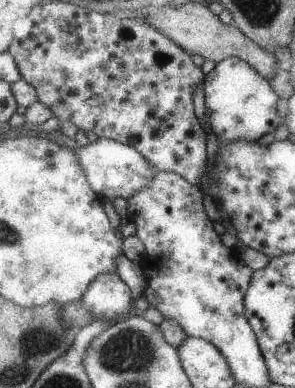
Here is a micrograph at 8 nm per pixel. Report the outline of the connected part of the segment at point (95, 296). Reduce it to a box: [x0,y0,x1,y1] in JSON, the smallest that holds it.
[82,272,133,322]

